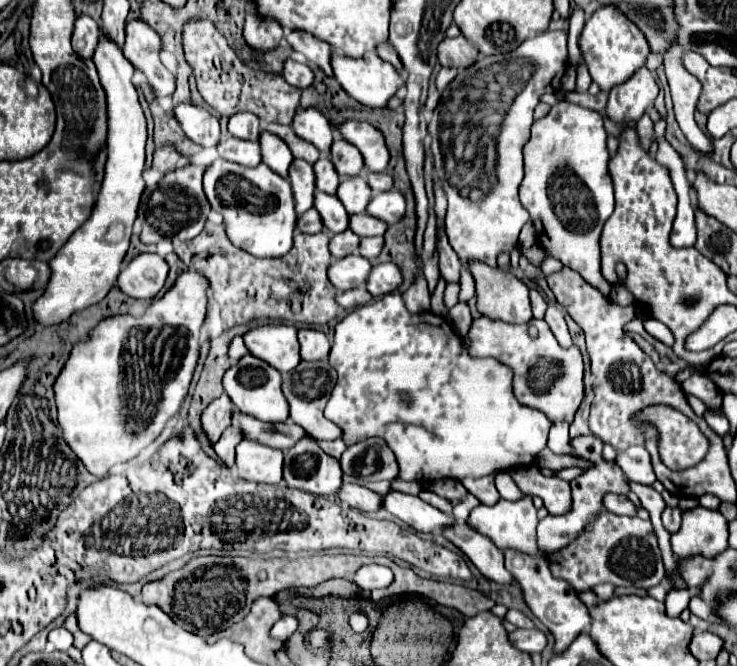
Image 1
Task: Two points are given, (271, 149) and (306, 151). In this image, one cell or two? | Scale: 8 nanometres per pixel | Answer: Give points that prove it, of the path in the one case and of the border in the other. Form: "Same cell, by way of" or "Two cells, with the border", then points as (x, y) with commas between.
Two cells, with the border (263, 127), (268, 132), (276, 134), (276, 136), (284, 140), (290, 152), (294, 155), (294, 159)

